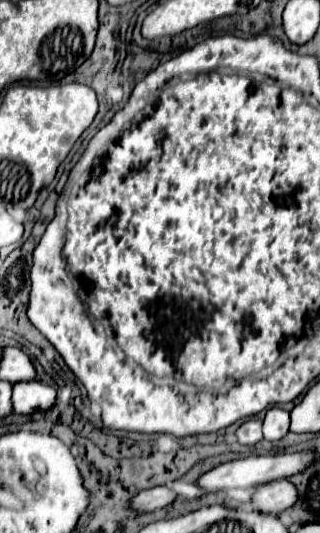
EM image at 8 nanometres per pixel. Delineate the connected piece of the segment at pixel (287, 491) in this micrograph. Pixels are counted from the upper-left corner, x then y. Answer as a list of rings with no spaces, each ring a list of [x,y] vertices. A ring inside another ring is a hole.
[[[287,480],[265,482],[255,488],[249,504],[261,514],[279,514],[285,508],[291,508],[297,500],[297,490]]]

